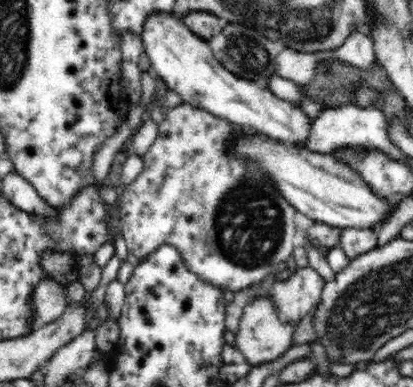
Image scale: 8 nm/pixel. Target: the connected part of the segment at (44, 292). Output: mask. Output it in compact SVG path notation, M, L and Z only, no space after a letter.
M45 276L34 290L34 306L39 323L47 325L59 319L63 314L69 300L66 296L67 288Z

